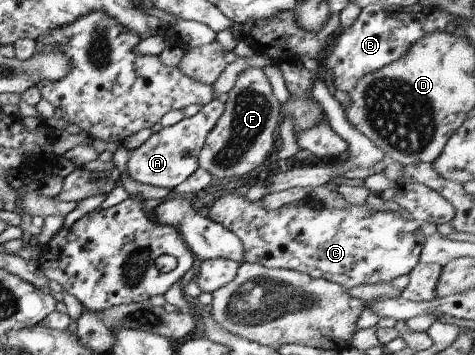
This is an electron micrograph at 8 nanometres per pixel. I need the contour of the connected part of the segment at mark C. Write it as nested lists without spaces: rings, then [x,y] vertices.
[[[231,192],[219,198],[204,212],[210,220],[220,223],[234,233],[242,243],[243,262],[258,263],[267,269],[290,269],[306,273],[313,279],[324,279],[347,289],[367,284],[389,282],[396,276],[408,274],[419,262],[425,233],[412,218],[402,220],[396,212],[375,212],[367,204],[344,209],[327,209],[311,201],[293,208],[278,208],[266,212],[261,200],[249,203]]]

